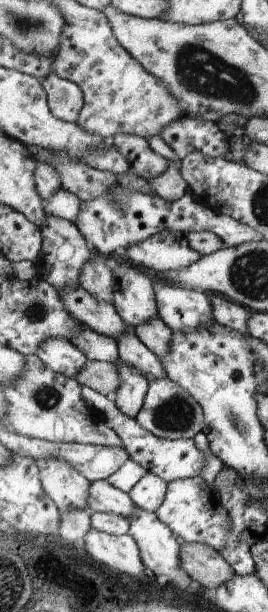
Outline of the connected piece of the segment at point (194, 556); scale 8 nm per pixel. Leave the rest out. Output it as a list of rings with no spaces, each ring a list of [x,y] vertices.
[[[182,541],[181,566],[206,589],[218,589],[235,577],[235,569],[215,548],[203,543]]]

